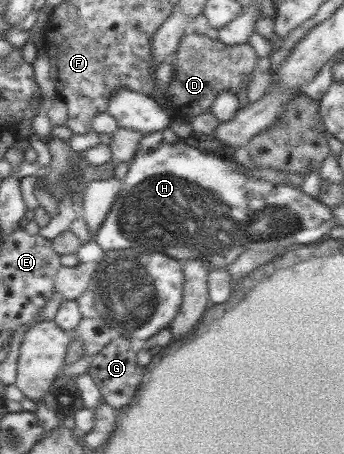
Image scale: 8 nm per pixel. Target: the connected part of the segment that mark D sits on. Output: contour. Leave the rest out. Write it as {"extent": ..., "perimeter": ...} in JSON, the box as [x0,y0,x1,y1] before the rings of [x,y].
{"extent":[167,30,258,121],"perimeter":[[[193,30],[187,31],[181,38],[178,51],[173,56],[173,76],[168,85],[169,92],[171,92],[169,105],[167,105],[168,113],[173,118],[183,117],[183,119],[190,121],[199,112],[212,110],[217,93],[223,90],[231,90],[231,92],[237,93],[243,87],[243,79],[252,76],[258,59],[255,49],[248,42],[239,45],[225,45],[218,38],[208,40],[205,34],[199,34]]]}

